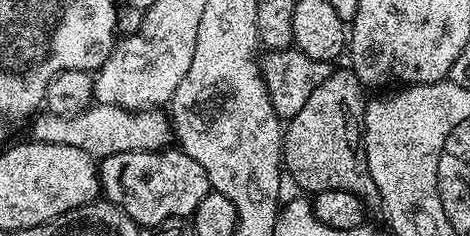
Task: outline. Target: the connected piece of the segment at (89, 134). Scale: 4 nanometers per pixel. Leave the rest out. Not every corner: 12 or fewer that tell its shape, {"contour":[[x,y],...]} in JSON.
{"contour":[[93,103],[73,116],[45,111],[35,143],[94,158],[158,152],[170,140],[159,107]]}

